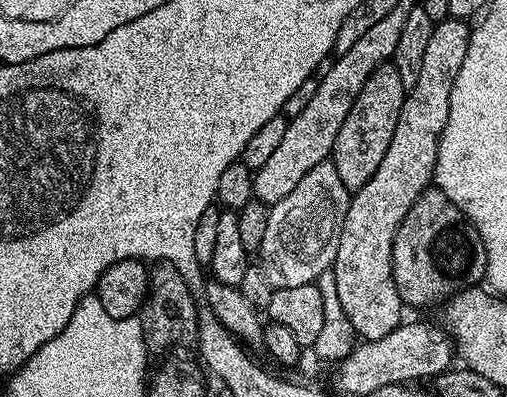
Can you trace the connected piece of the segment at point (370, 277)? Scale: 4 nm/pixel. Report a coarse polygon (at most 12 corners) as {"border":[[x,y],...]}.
{"border":[[435,24],[332,272],[355,334],[403,324],[392,243],[431,188],[471,26]]}

